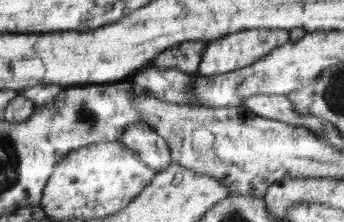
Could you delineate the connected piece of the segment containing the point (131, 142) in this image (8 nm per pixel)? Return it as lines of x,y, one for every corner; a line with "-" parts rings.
146,122
125,128
119,142
127,146
142,163
158,172
173,163
167,142

